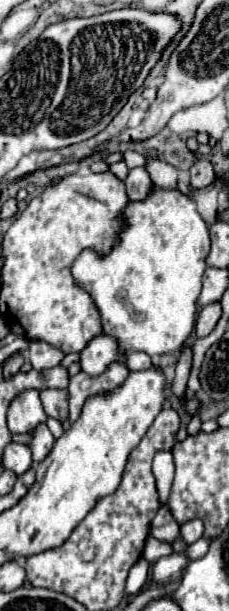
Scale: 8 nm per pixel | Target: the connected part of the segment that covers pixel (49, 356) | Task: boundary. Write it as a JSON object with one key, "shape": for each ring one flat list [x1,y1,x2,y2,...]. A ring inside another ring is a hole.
{"shape":[[29,341,27,355,31,359,33,369,51,369,51,367,57,367,63,361,63,357,65,357,63,351,59,351,53,345,47,345,45,341]]}

